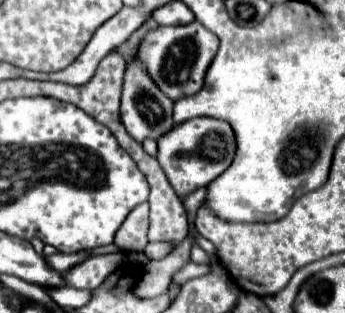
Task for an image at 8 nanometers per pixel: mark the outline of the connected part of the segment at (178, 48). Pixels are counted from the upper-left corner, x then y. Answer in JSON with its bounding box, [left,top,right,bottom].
[138,20,218,102]

